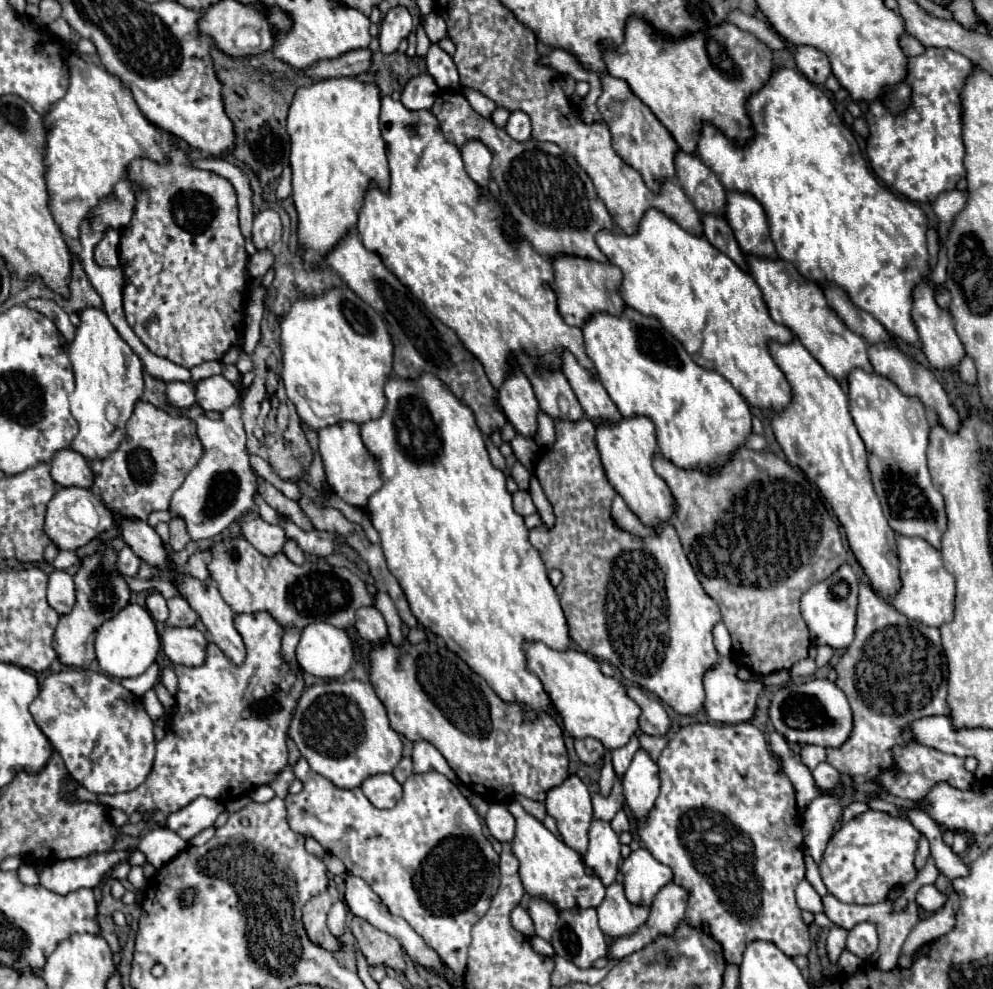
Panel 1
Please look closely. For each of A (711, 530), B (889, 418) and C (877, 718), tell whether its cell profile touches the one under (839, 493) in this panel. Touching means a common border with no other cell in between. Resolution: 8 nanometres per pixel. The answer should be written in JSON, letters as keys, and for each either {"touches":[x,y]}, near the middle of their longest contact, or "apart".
{"A":{"touches":[824,501]},"B":{"touches":[869,467]},"C":{"touches":[875,591]}}

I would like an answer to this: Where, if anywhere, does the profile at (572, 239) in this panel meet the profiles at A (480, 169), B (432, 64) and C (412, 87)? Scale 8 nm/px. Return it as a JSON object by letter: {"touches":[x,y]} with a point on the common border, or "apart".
{"A":{"touches":[485,146]},"B":{"touches":[450,89]},"C":{"touches":[434,99]}}

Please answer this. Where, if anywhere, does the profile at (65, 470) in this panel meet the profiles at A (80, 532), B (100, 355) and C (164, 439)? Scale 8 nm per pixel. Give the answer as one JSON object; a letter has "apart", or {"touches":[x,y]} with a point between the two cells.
{"A":{"touches":[75,486]},"B":{"touches":[80,454]},"C":{"touches":[91,475]}}

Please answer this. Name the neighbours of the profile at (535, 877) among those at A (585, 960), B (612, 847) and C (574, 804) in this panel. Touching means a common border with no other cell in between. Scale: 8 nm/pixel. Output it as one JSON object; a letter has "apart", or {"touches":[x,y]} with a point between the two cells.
{"A":{"touches":[576,907]},"B":{"touches":[599,879]},"C":{"touches":[571,848]}}

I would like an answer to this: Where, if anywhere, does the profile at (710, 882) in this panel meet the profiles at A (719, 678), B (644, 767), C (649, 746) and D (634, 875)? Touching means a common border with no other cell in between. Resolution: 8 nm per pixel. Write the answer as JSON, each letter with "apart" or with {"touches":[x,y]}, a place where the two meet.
{"A":{"touches":[727,724]},"B":{"touches":[657,795]},"C":{"touches":[663,748]},"D":{"touches":[659,861]}}

